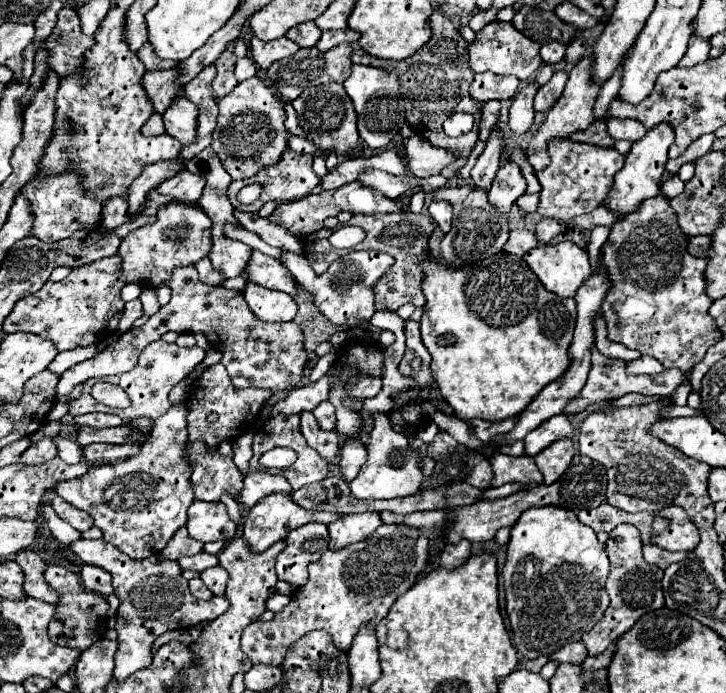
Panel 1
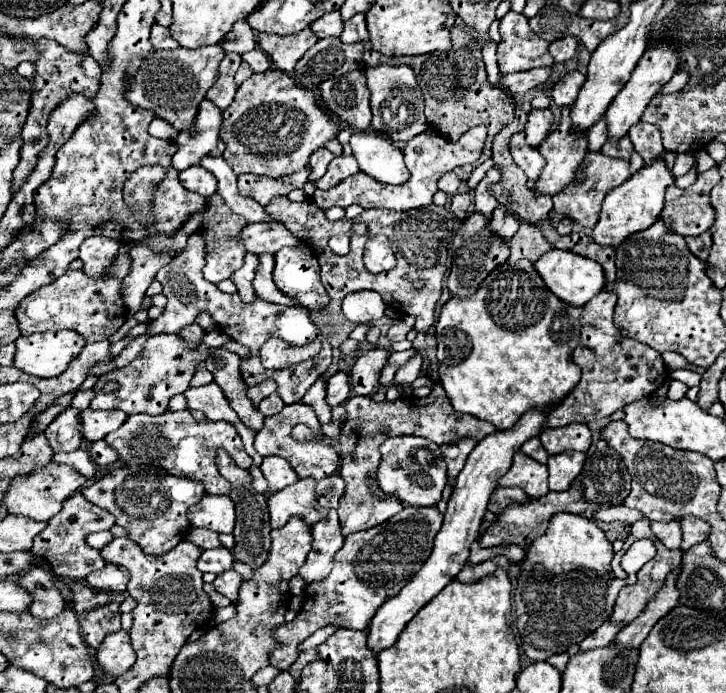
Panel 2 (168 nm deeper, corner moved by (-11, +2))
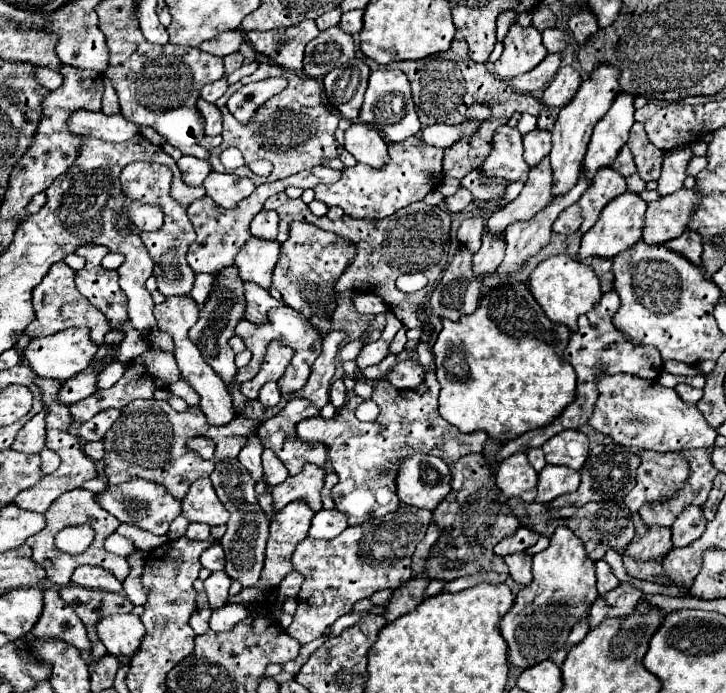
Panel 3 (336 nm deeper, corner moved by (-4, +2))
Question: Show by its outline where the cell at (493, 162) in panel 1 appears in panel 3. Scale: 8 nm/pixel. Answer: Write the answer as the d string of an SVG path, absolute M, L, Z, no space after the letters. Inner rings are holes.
M469 217L461 223L457 231L457 239L461 247L467 247L471 253L477 253L481 247L481 235L485 229L485 219L481 217Z

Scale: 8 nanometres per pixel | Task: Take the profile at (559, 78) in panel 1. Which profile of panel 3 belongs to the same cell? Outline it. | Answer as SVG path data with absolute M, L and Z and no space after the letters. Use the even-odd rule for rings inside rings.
M569 65L561 67L553 81L543 91L543 103L547 107L565 107L577 93L581 85L581 73Z

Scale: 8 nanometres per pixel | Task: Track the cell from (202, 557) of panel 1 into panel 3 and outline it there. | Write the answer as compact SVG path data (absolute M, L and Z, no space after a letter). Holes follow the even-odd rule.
M213 545L209 547L203 555L201 555L201 565L209 571L221 571L225 567L225 555L223 555L223 549L221 545Z

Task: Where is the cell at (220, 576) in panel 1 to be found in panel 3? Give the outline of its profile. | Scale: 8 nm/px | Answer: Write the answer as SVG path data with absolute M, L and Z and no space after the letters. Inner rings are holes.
M215 571L209 579L205 579L205 593L209 597L211 609L219 609L229 603L229 585L231 579L225 575L225 571Z

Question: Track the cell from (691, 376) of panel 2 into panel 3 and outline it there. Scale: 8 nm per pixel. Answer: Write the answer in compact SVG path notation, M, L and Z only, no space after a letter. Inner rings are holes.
M677 361L665 363L665 371L673 373L673 375L697 375L697 373L701 373L697 365L685 365L685 363L677 363Z

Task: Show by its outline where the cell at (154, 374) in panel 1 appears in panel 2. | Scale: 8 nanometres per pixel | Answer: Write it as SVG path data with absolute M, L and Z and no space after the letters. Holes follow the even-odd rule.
M156 335L148 339L146 349L142 351L140 359L132 363L132 367L124 367L124 371L114 371L99 377L94 385L96 395L90 401L90 409L122 409L128 415L134 415L134 413L160 415L168 411L170 397L184 393L188 389L190 379L194 377L196 369L202 363L206 363L208 355L210 355L210 347L204 343L190 347L190 343L180 339L180 335ZM104 381L116 381L120 389L116 393L106 395L102 391Z

